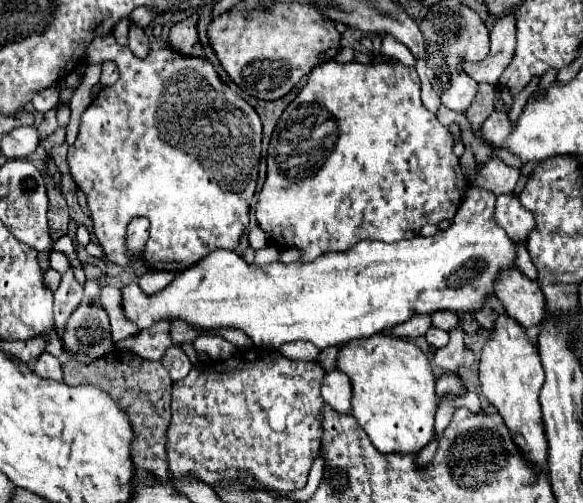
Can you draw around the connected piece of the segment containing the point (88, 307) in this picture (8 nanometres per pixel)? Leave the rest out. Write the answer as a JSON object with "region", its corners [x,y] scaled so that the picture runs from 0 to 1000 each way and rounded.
{"region":[[[151,557],[144,569],[141,600],[120,624],[106,684],[117,704],[141,696],[141,676],[189,676],[189,640],[185,624],[172,600],[172,573],[161,557]]]}

